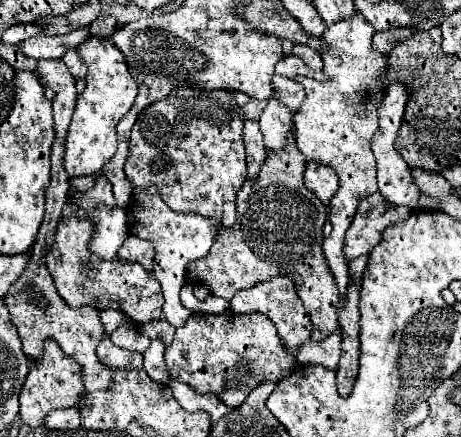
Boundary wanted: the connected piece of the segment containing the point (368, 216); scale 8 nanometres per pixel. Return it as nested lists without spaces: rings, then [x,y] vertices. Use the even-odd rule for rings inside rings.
[[[380,192],[366,196],[360,202],[358,212],[346,232],[346,240],[344,240],[344,248],[342,248],[346,260],[352,262],[358,256],[370,254],[378,246],[382,232],[390,224],[406,220],[410,214],[412,214],[412,210],[408,206],[390,204]]]

